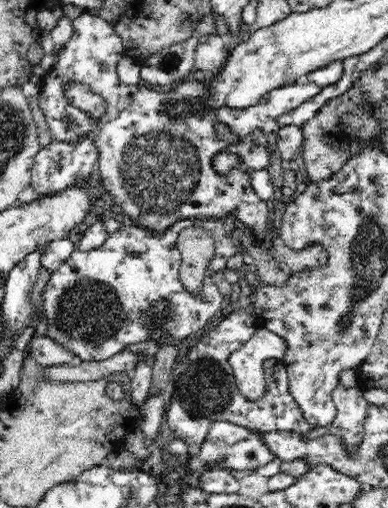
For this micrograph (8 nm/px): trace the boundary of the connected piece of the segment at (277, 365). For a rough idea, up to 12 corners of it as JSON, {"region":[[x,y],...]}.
{"region":[[230,311],[173,366],[167,441],[193,453],[228,421],[264,433],[314,428],[280,359],[249,400],[229,356],[260,326]]}

